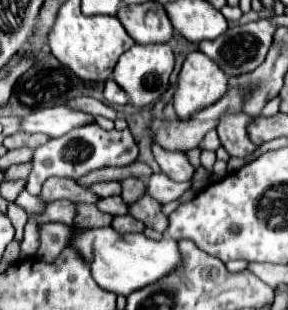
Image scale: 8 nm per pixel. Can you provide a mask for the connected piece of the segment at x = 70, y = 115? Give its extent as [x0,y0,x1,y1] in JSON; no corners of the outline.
[20,105,94,137]

